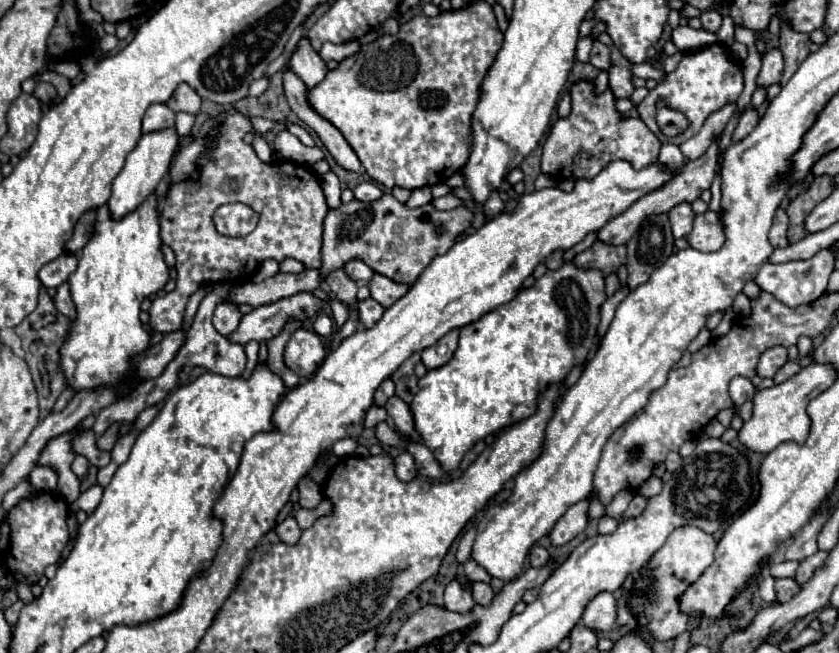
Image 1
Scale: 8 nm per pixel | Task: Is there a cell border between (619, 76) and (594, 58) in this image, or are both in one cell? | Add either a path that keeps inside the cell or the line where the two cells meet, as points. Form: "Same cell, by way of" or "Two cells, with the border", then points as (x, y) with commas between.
Two cells, with the border (596, 40), (601, 41), (601, 43), (604, 43), (605, 45), (608, 45), (611, 48), (612, 67), (608, 70)

